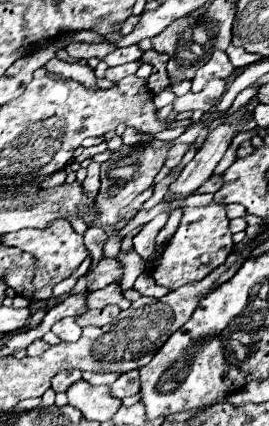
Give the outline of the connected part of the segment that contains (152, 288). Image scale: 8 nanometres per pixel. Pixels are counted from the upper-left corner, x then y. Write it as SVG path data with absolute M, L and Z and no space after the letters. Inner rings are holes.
M141 273L141 275L137 277L133 289L139 291L141 295L149 295L149 297L157 297L157 299L163 297L163 295L167 295L165 287L159 287L159 285L153 281L151 273Z

